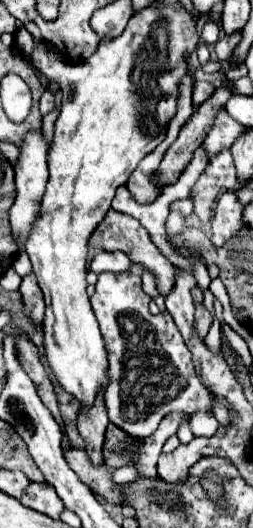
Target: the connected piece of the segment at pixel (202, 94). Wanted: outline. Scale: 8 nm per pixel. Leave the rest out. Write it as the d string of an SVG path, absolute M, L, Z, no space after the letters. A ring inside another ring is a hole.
M195 82L195 90L193 90L193 102L205 102L211 94L215 92L215 88L213 88L213 84L209 84L209 82Z

